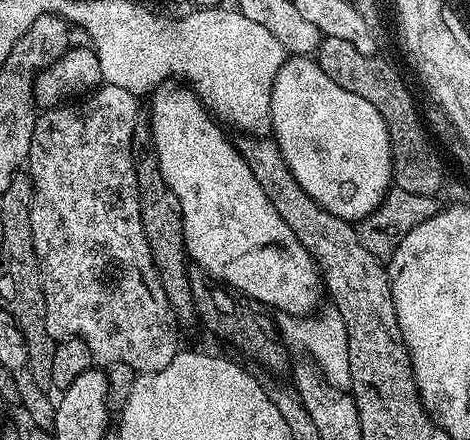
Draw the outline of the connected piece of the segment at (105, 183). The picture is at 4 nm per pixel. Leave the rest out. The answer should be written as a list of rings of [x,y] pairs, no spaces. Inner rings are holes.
[[[102,84],[92,95],[78,100],[76,103],[58,105],[56,109],[44,110],[35,123],[35,131],[31,135],[31,147],[27,170],[33,176],[33,206],[27,209],[27,224],[33,236],[33,250],[39,266],[41,292],[45,298],[45,326],[49,336],[54,339],[62,337],[82,337],[91,347],[94,358],[98,362],[114,365],[127,363],[127,367],[137,370],[138,374],[163,371],[171,359],[179,352],[177,346],[177,329],[179,322],[171,303],[167,303],[167,291],[163,291],[163,283],[159,279],[159,271],[155,271],[155,259],[151,255],[151,247],[147,243],[147,235],[143,235],[143,219],[139,215],[139,183],[135,179],[135,163],[133,162],[133,128],[137,125],[139,97],[120,87]]]

